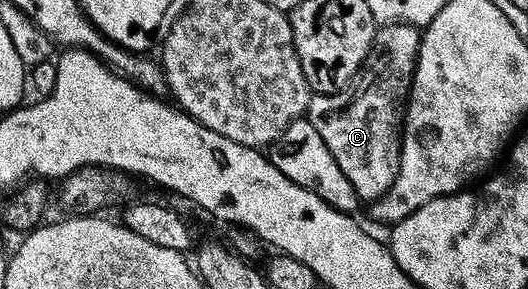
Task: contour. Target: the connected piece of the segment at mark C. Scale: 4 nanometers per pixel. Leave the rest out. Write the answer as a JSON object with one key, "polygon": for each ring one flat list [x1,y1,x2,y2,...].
{"polygon":[[406,22,380,25,375,31,375,43,367,54,367,61,363,63,357,81,350,87,351,99,344,106,337,107,332,114,327,114,328,95,312,93,307,105,307,121,313,124,313,128,317,128,321,140,325,140,325,148,333,152,333,160,337,160,339,171,346,176,349,184,353,184,355,195,367,204,382,198,399,171,401,131,407,98,411,94,411,81,415,75,415,57,419,55,420,37,420,27,408,26]]}

